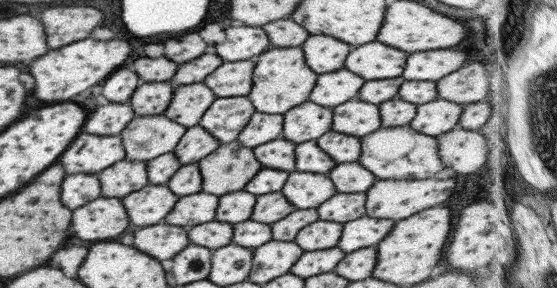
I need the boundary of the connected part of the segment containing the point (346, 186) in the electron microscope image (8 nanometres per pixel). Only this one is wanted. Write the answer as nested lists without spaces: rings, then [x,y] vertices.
[[[341,163],[329,171],[329,179],[333,181],[339,193],[363,193],[367,191],[375,177],[365,171],[359,163]]]

